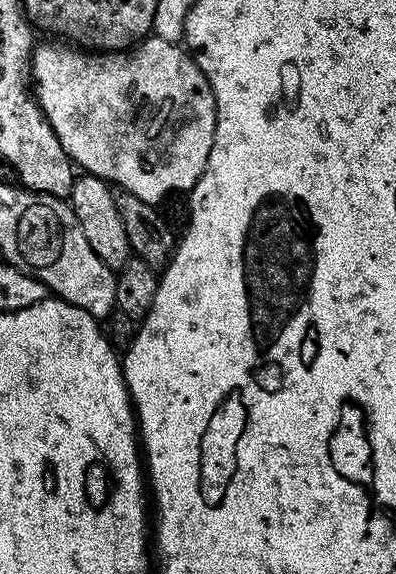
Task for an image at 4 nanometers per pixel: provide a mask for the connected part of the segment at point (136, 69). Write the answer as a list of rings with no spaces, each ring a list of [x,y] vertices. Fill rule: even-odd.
[[[150,36],[124,52],[86,52],[69,44],[57,45],[61,46],[38,45],[34,49],[31,55],[31,86],[35,91],[37,103],[45,113],[45,118],[51,124],[55,136],[59,136],[59,144],[63,144],[63,148],[69,154],[70,162],[80,167],[84,173],[93,174],[114,187],[131,192],[144,202],[157,204],[160,203],[160,198],[165,198],[176,190],[192,191],[207,168],[217,127],[217,105],[213,95],[213,85],[207,80],[205,73],[197,67],[196,61],[178,43],[168,42],[156,36]]]

